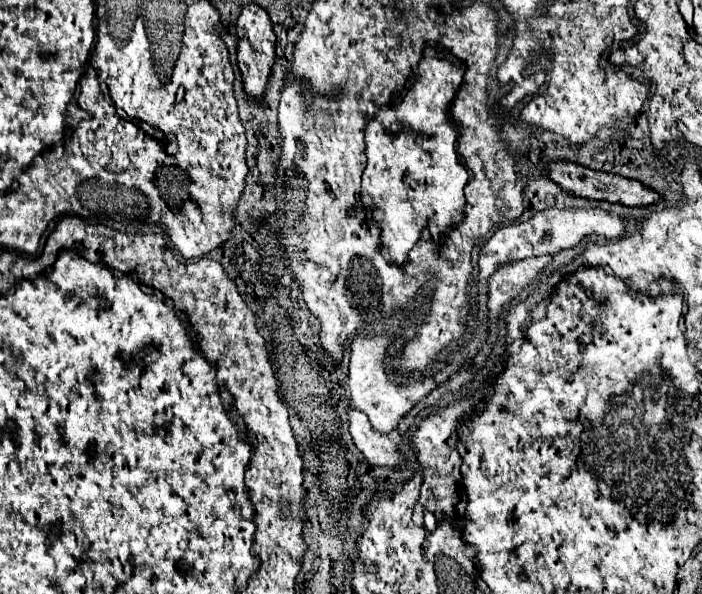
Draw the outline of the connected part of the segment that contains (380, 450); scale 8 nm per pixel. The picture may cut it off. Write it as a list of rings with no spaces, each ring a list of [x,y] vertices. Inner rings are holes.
[[[346,407],[348,411],[348,431],[354,439],[354,445],[364,453],[364,457],[368,459],[368,463],[372,465],[398,465],[400,459],[398,457],[390,457],[392,449],[396,447],[396,441],[402,437],[398,429],[394,429],[394,433],[376,433],[376,429],[372,429],[368,417],[364,413],[360,413],[354,407]]]

